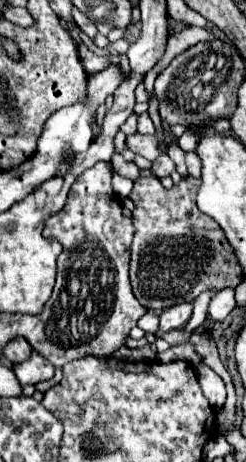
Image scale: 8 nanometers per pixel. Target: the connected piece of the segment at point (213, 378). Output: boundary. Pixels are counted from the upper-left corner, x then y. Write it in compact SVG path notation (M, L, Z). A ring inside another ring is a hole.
M200 363L200 365L196 365L196 377L198 377L202 393L210 401L210 405L214 409L222 407L226 401L226 385L220 379L220 375L214 373L210 367L206 367L204 363Z

